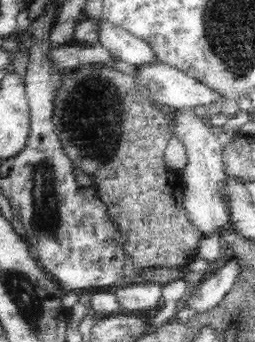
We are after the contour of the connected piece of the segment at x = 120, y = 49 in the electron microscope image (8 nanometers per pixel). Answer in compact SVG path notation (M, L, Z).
M104 19L95 21L99 23L99 42L123 62L137 68L153 66L160 62L157 52L146 40L141 40Z

